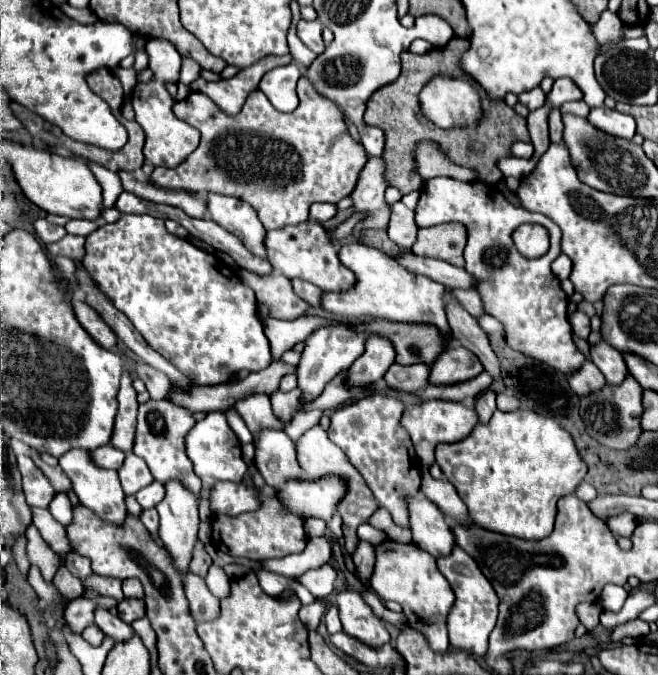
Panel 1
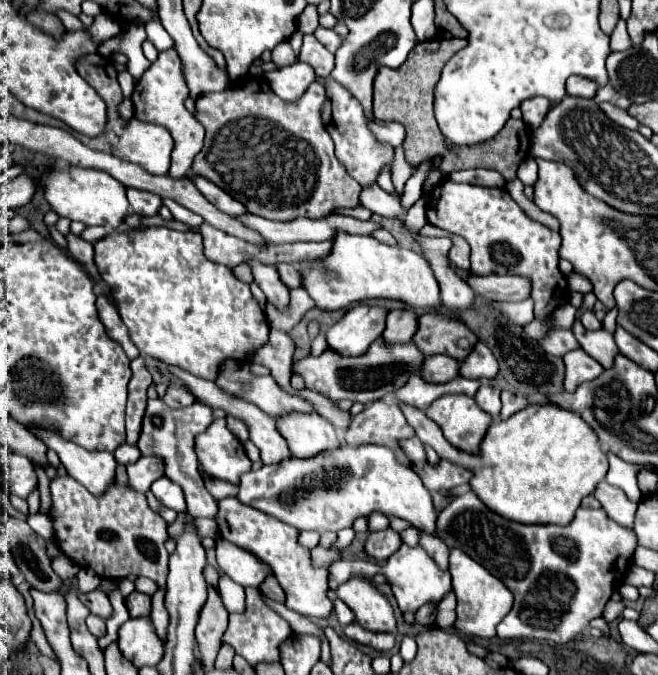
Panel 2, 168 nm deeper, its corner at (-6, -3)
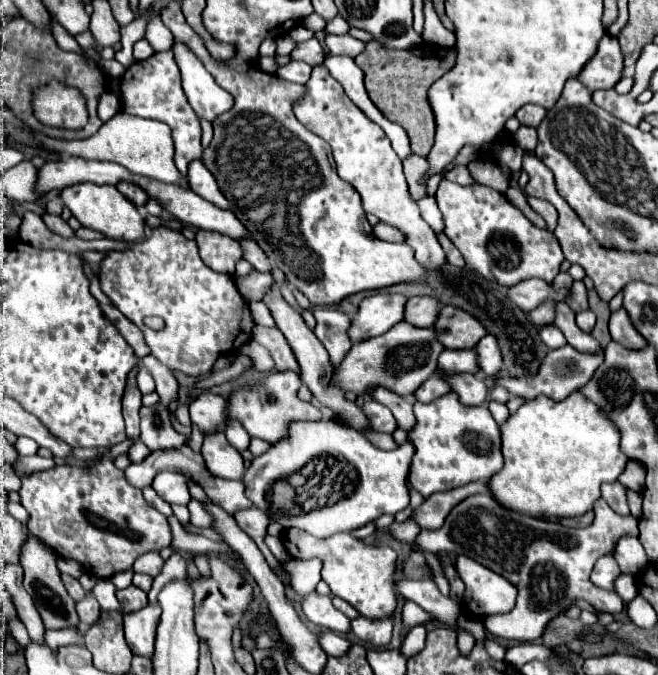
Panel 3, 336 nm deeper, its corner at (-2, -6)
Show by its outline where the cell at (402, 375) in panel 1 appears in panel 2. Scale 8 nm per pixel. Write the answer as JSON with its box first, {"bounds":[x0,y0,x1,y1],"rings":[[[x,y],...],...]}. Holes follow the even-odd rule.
{"bounds":[419,354,459,382],"rings":[[[437,354],[437,356],[429,356],[425,362],[423,362],[423,368],[419,370],[419,376],[427,382],[447,382],[447,380],[453,380],[459,376],[459,362],[449,358],[449,356],[443,356],[443,354]]]}

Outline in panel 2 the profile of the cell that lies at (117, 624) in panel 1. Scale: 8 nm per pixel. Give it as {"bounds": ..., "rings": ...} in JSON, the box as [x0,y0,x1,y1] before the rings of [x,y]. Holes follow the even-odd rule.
{"bounds":[79,590,111,618],"rings":[[[93,590],[89,594],[81,594],[79,600],[91,610],[91,614],[99,616],[99,618],[107,618],[111,616],[111,602],[107,600],[107,596],[101,590]]]}

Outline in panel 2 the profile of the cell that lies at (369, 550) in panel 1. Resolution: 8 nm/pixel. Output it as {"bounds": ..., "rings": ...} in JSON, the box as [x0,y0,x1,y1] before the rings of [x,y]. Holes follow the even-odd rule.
{"bounds":[365,528,401,560],"rings":[[[387,528],[387,530],[381,530],[381,532],[369,534],[367,544],[365,544],[365,552],[367,552],[369,558],[387,560],[399,546],[401,546],[399,534],[393,532],[391,528]]]}

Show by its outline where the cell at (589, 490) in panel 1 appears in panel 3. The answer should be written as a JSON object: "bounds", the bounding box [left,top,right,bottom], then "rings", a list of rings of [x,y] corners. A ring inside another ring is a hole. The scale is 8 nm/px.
{"bounds":[601,483,629,515],"rings":[[[603,483],[601,485],[601,497],[615,509],[615,513],[619,515],[629,515],[629,505],[627,505],[627,489],[619,483]]]}

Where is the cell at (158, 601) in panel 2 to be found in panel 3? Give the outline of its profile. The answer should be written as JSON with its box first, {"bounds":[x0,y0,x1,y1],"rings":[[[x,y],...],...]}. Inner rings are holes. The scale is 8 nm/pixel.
{"bounds":[149,551,187,603],"rings":[[[175,551],[163,565],[161,573],[155,577],[153,581],[153,587],[149,591],[149,603],[157,603],[157,595],[159,591],[171,583],[171,581],[179,581],[179,579],[185,579],[187,577],[187,569],[185,569],[185,559]]]}

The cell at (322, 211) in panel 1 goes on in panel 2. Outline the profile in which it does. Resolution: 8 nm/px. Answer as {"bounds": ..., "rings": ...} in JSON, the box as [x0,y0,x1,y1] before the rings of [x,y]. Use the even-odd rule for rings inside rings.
{"bounds":[335,206,371,220],"rings":[[[357,206],[357,208],[335,208],[337,214],[341,216],[351,216],[351,218],[359,218],[359,220],[369,220],[371,212],[363,206]]]}

